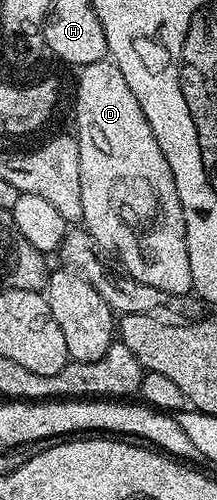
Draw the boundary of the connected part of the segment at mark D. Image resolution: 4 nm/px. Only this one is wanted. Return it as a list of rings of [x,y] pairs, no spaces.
[[[112,60],[93,62],[81,67],[77,74],[78,95],[74,98],[74,126],[78,129],[76,137],[80,148],[80,200],[84,204],[81,225],[86,233],[91,234],[129,274],[136,276],[136,280],[141,280],[144,284],[152,284],[152,288],[160,288],[160,292],[168,292],[175,296],[186,293],[189,295],[194,281],[192,280],[192,264],[188,264],[184,208],[180,204],[180,195],[176,192],[176,180],[172,176],[172,168],[168,168],[168,160],[164,160],[164,152],[160,152],[160,144],[156,144],[156,136],[152,136],[152,128],[148,128],[148,120],[136,96],[132,96],[132,88],[128,88],[128,83],[125,82],[120,68]]]

